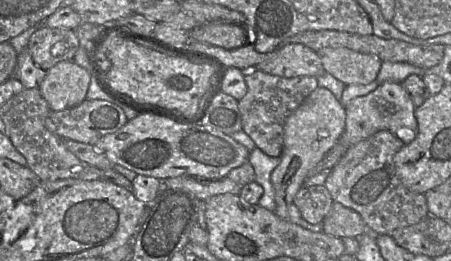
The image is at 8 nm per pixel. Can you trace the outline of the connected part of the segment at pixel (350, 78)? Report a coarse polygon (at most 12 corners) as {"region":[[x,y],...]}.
{"region":[[346,47],[317,51],[344,85],[376,80],[382,61]]}

